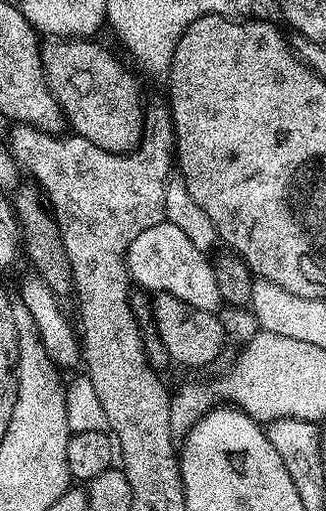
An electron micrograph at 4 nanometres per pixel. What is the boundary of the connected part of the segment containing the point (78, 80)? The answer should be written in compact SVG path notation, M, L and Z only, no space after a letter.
M45 38L41 61L45 84L64 112L68 127L108 152L132 152L145 133L145 108L133 76L93 38Z

